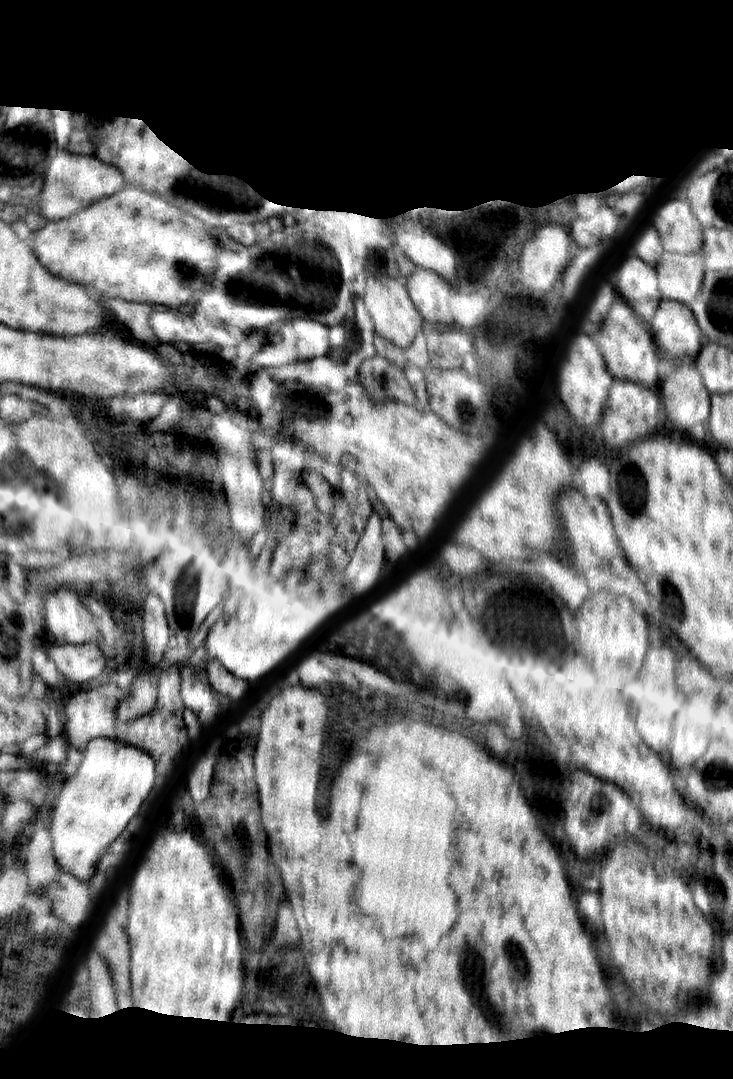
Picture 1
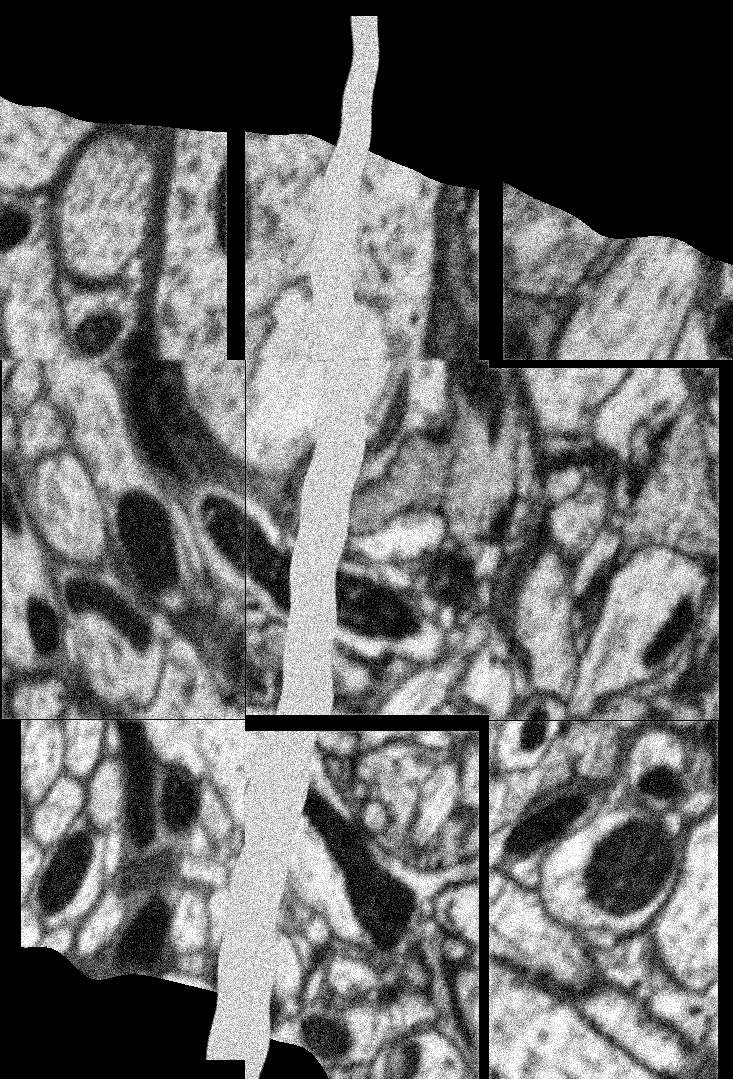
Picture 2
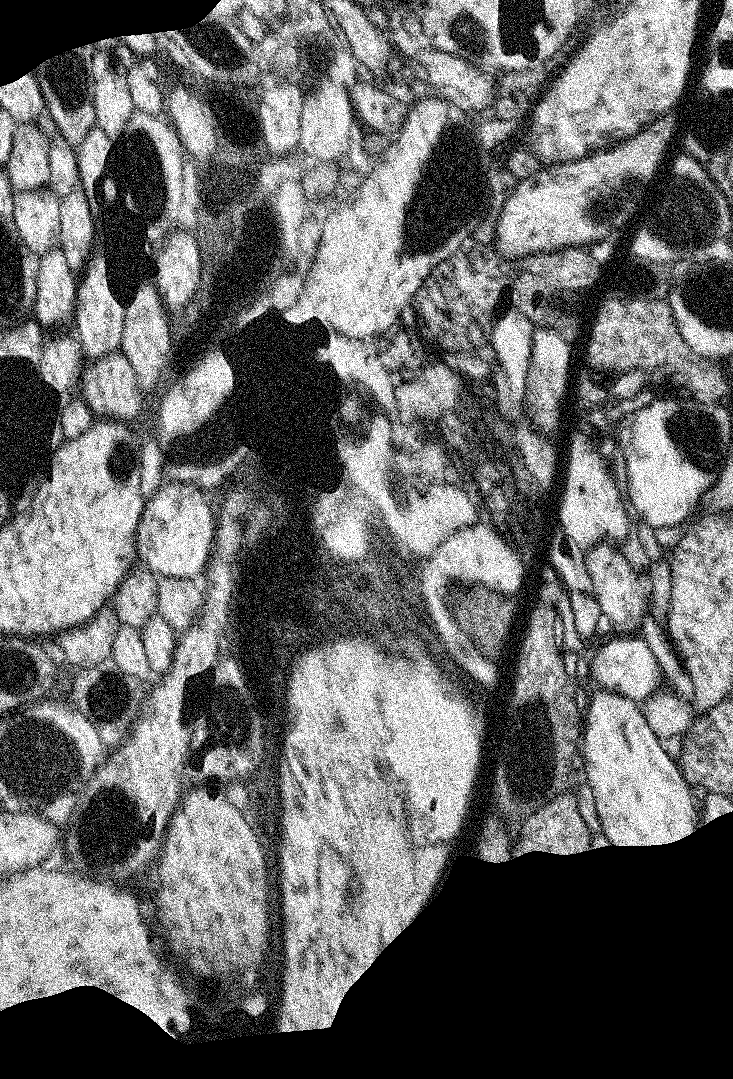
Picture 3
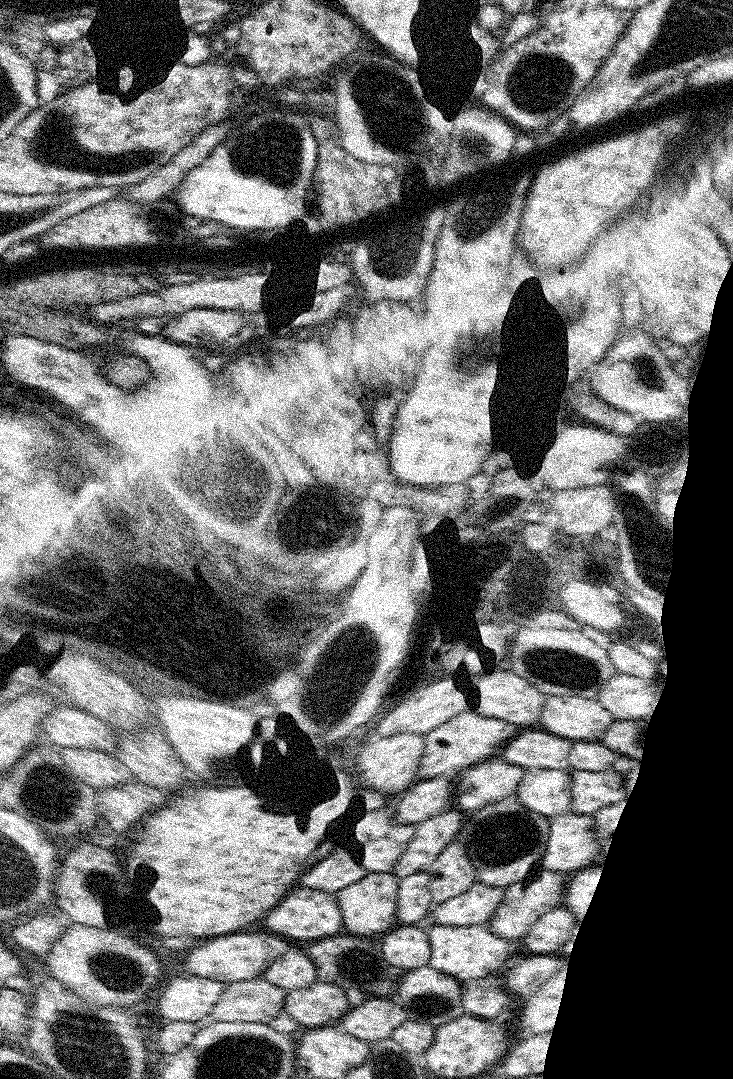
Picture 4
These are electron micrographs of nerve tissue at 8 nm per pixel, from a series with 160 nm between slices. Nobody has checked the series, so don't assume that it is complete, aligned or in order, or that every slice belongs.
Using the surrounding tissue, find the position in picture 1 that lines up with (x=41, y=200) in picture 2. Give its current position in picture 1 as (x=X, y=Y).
(x=725, y=932)

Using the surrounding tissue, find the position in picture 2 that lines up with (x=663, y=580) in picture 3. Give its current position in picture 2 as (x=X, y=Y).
(x=649, y=506)

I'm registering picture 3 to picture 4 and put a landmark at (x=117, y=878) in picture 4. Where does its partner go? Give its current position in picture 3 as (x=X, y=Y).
(x=34, y=656)

